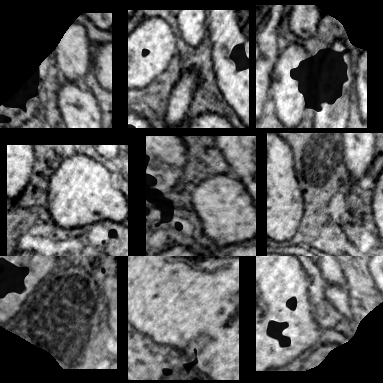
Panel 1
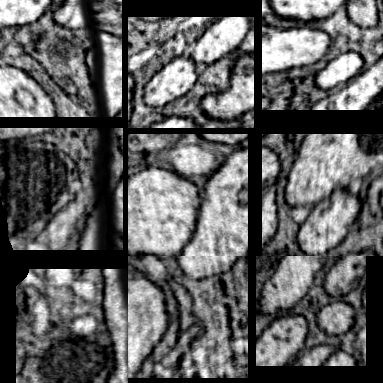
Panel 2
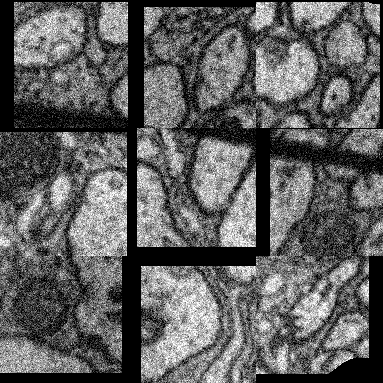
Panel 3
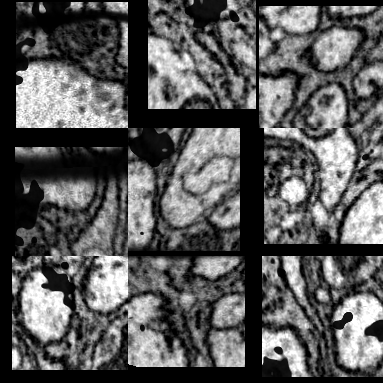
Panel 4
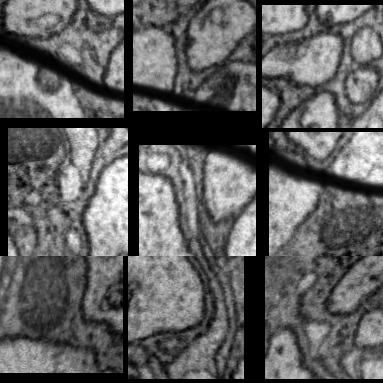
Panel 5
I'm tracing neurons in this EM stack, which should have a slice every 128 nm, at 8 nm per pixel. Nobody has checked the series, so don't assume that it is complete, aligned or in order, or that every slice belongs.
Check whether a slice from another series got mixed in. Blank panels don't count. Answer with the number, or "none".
none

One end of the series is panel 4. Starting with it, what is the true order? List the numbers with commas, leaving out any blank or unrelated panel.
4, 5, 3, 1, 2

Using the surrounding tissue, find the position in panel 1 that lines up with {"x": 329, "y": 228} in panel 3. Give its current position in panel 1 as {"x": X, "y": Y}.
{"x": 317, "y": 139}

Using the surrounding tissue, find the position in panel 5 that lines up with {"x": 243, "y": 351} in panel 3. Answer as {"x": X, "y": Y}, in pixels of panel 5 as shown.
{"x": 217, "y": 337}

